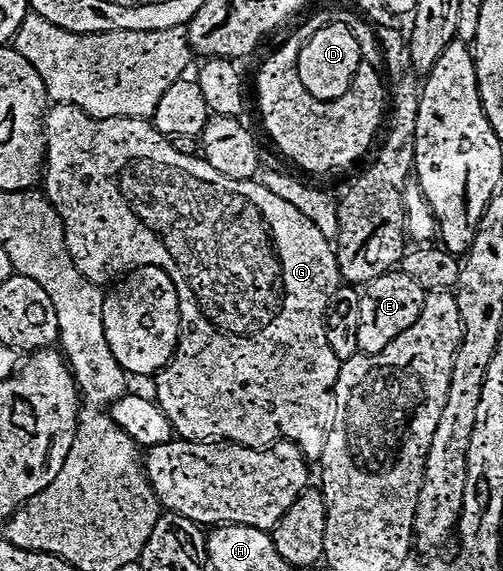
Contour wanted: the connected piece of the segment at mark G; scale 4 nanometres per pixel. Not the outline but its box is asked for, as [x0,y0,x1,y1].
[44,103,340,460]

